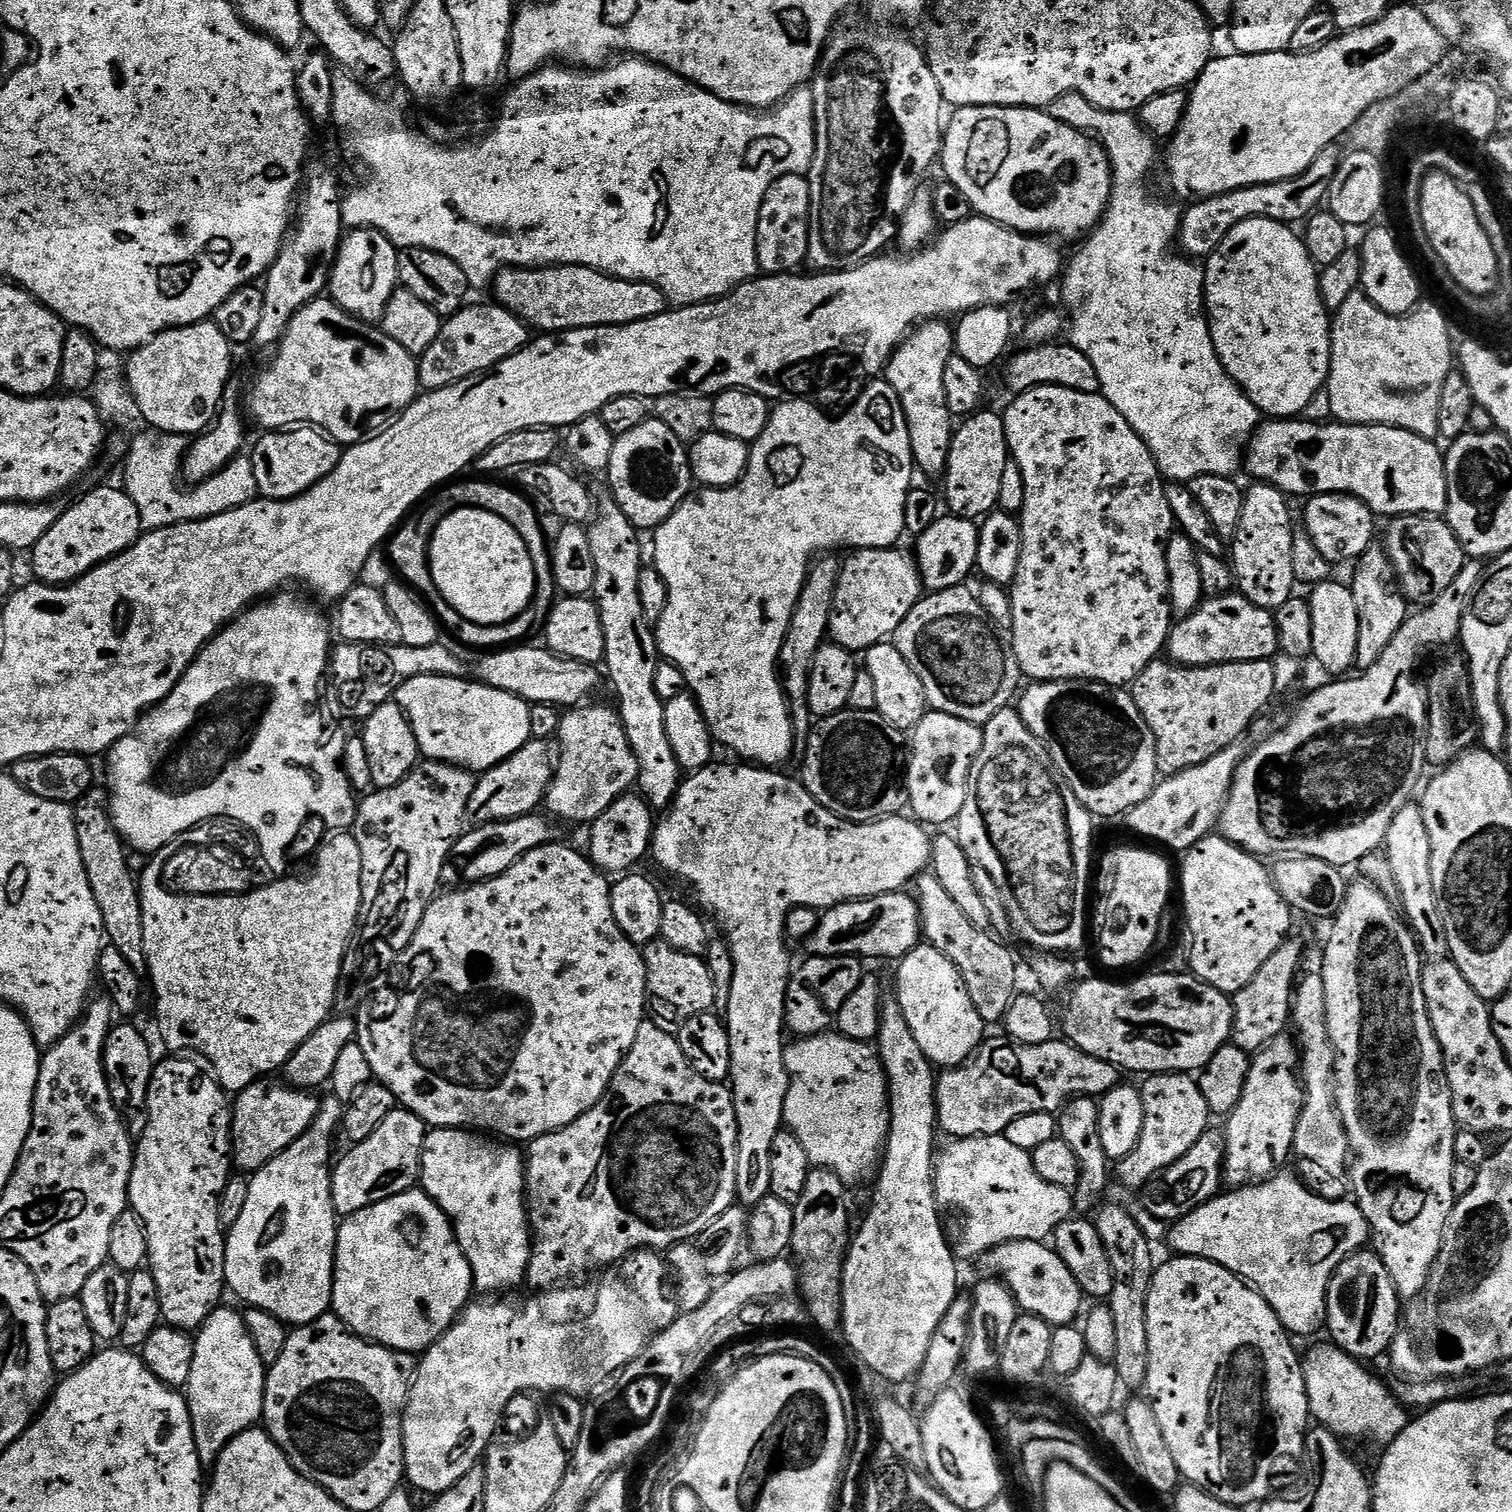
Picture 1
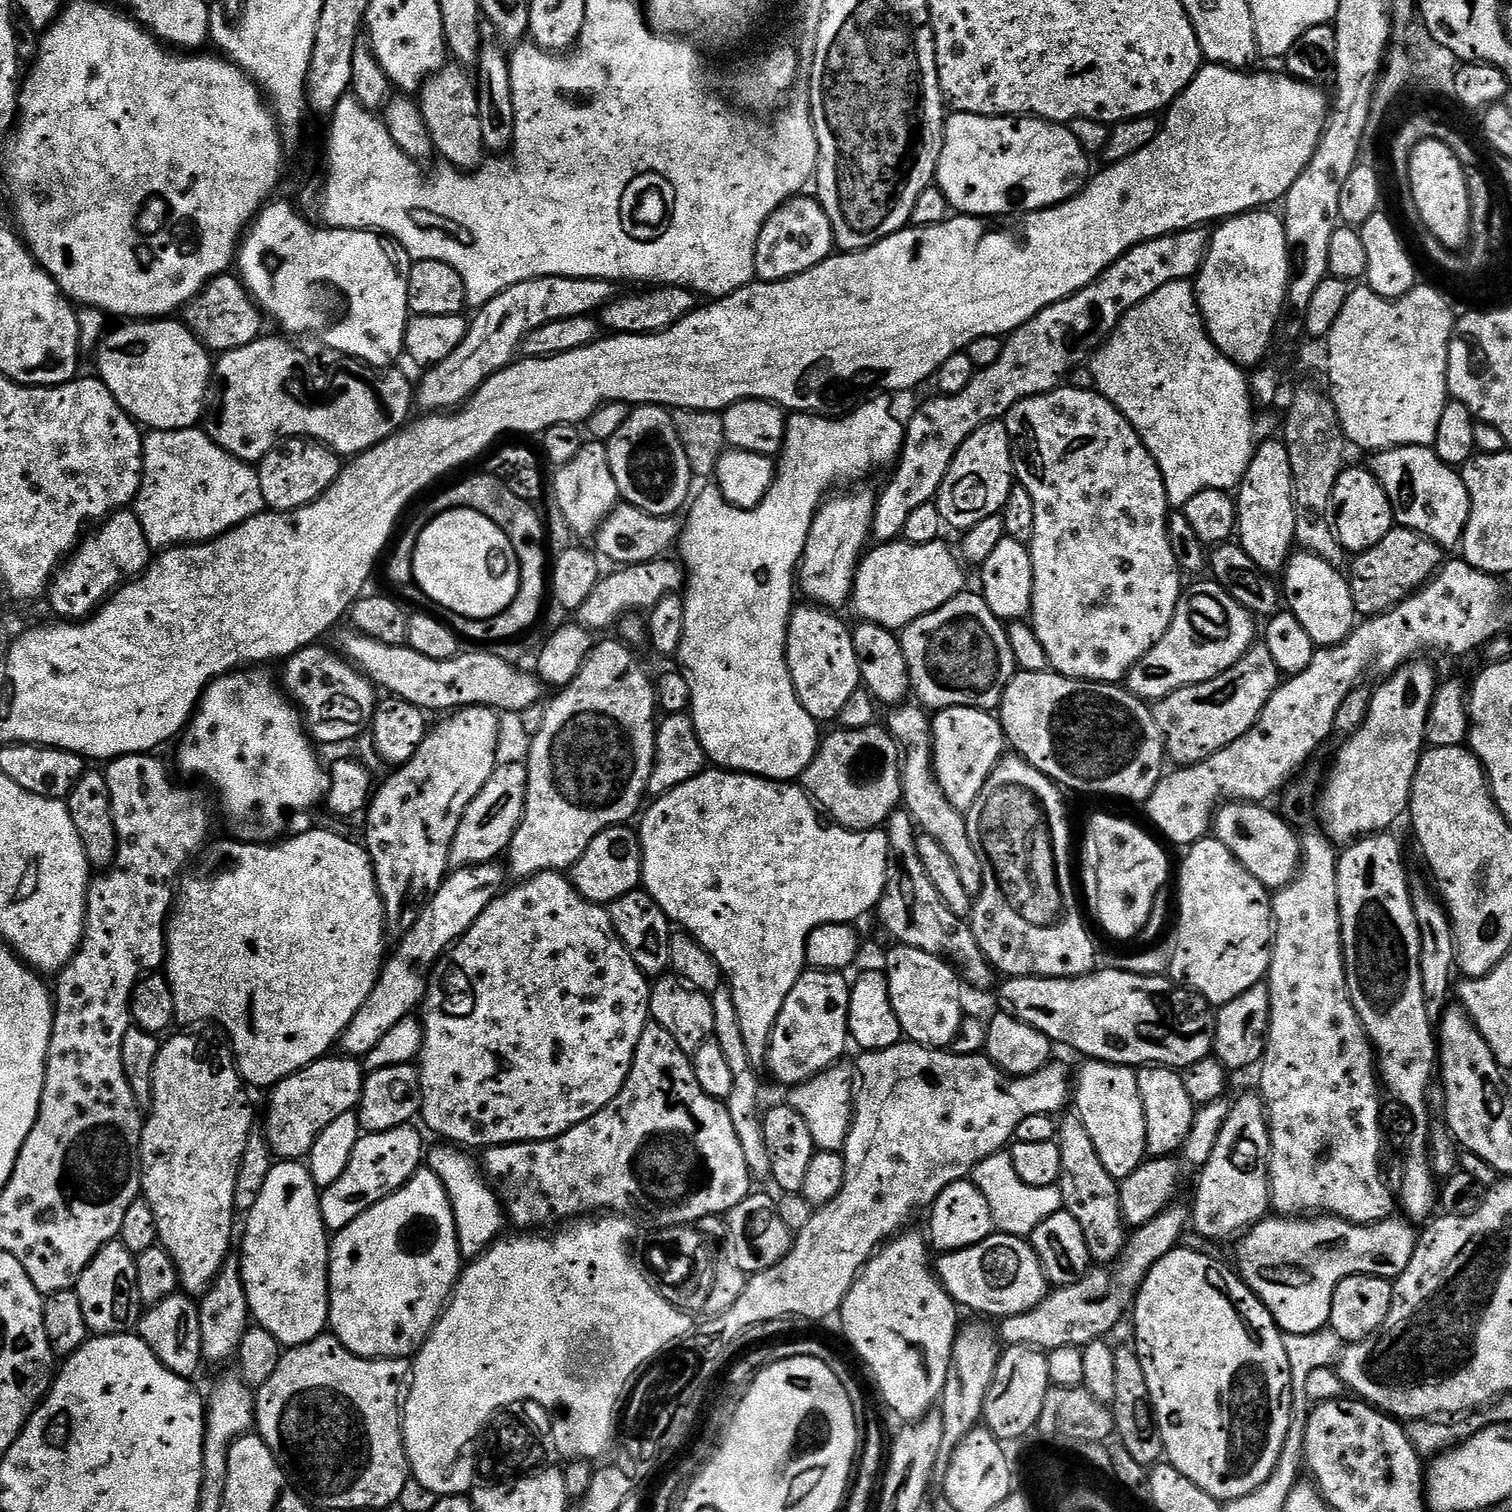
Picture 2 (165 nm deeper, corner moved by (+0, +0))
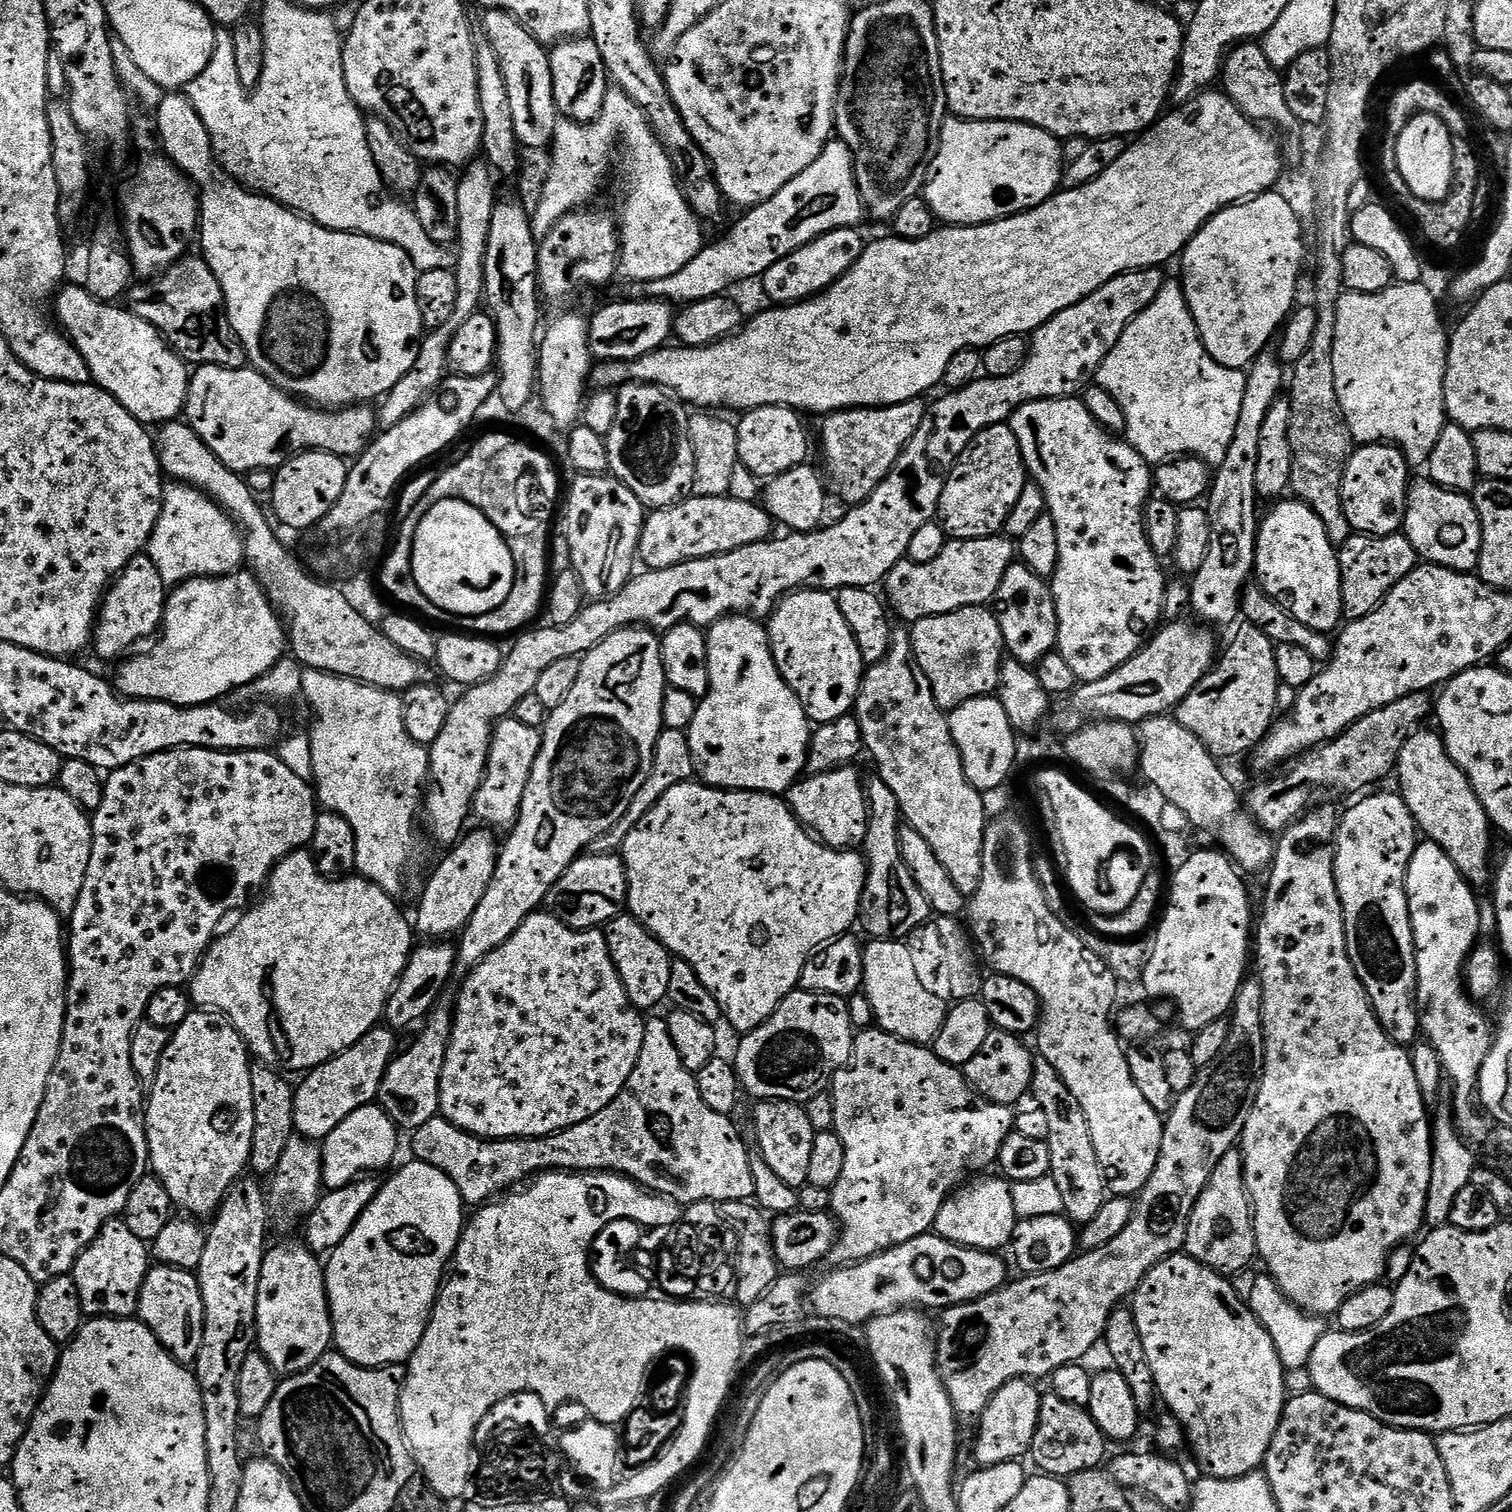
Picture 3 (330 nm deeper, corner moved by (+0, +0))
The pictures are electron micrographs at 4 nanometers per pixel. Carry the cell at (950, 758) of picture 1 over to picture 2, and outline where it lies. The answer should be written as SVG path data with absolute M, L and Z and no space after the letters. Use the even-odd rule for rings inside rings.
M941 708L932 716L932 769L936 771L936 781L942 786L946 798L959 812L967 813L968 808L974 806L974 802L978 798L978 794L982 794L982 790L986 786L990 774L998 766L998 762L1004 759L1005 755L1006 741L1004 739L1004 731L1002 730L999 719L991 711L983 708Z

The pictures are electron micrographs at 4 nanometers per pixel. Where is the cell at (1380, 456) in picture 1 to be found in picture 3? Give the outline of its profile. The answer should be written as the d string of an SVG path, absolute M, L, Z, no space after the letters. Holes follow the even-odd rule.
M1427 478L1413 479L1408 489L1402 532L1424 564L1436 564L1440 568L1469 574L1479 569L1482 526L1471 495L1446 490Z

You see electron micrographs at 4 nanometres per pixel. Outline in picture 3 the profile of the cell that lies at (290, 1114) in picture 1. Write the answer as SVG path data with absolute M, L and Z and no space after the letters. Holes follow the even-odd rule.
M377 1026L363 1036L354 1046L342 1054L330 1058L324 1064L311 1069L301 1084L295 1085L294 1126L305 1140L323 1142L330 1130L354 1114L362 1106L373 1103L379 1097L382 1078L390 1066L392 1057L397 1055L397 1033L387 1026Z

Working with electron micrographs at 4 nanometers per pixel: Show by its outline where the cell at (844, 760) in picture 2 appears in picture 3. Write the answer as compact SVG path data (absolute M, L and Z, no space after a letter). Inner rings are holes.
M859 767L835 768L826 774L805 775L786 793L786 803L797 820L829 848L852 850L863 845L868 833L866 784L860 780Z

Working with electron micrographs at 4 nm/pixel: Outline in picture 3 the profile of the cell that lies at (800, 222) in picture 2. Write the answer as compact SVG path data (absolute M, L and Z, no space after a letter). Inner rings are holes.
M856 228L830 230L814 238L814 242L794 250L794 254L786 254L782 262L774 262L774 266L770 266L762 277L764 292L772 299L769 301L776 306L797 304L800 300L809 300L825 292L834 281L842 278L842 274L846 274L846 270L850 270L850 266L854 266L854 262L858 262L866 243L865 237L858 233Z

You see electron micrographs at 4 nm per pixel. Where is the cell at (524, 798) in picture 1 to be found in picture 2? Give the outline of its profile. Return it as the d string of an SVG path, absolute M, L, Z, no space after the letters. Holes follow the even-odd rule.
M501 763L497 766L490 774L486 786L478 790L474 802L466 806L462 822L458 822L458 830L454 834L454 842L448 855L449 865L457 869L499 861L512 845L514 834L522 822L527 793L528 770L523 763Z

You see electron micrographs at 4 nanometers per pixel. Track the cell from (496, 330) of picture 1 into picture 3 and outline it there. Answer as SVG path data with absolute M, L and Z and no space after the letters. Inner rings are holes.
M651 298L620 300L597 310L588 320L588 345L600 362L637 360L669 343L674 332L673 305ZM669 336L669 340L668 340Z

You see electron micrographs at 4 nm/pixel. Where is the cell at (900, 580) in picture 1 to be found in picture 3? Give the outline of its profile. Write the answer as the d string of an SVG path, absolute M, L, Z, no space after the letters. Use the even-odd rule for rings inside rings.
M1004 534L977 540L949 539L942 554L938 554L934 562L919 564L905 558L898 562L898 566L894 566L894 570L890 570L890 574L882 581L882 588L888 591L886 603L897 617L900 615L902 619L908 620L904 622L987 605L995 601L998 586L1017 556L1017 545Z

